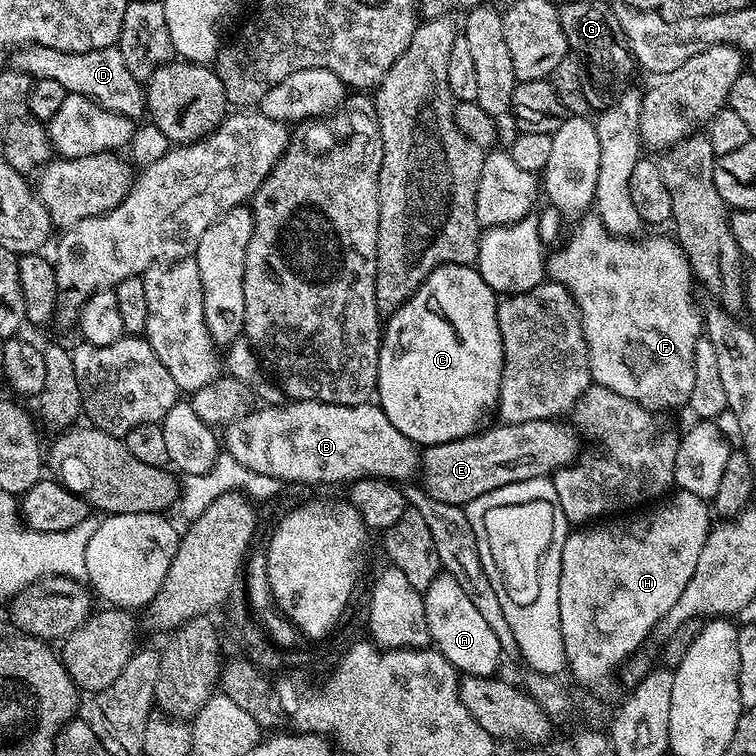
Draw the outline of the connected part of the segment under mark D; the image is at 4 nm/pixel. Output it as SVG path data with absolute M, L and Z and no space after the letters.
M25 44L17 48L10 56L11 67L17 68L32 76L33 81L49 80L59 82L73 96L85 96L95 104L101 104L114 114L122 114L133 122L139 121L146 112L146 92L141 81L126 70L126 62L122 59L119 47L113 46L89 52L63 52L50 50L48 46Z

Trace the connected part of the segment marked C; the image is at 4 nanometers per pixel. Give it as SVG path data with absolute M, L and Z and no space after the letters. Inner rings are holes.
M443 264L418 290L387 317L380 337L376 396L380 408L394 422L394 430L417 446L431 446L475 436L499 409L504 351L498 330L497 293L470 264Z

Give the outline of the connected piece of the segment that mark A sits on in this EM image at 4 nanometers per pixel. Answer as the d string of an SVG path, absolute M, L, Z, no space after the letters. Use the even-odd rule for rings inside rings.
M441 572L423 593L424 613L427 629L430 630L431 643L437 651L457 668L463 675L493 676L502 661L503 652L494 630L490 630L474 602L466 594L458 580L452 575Z

